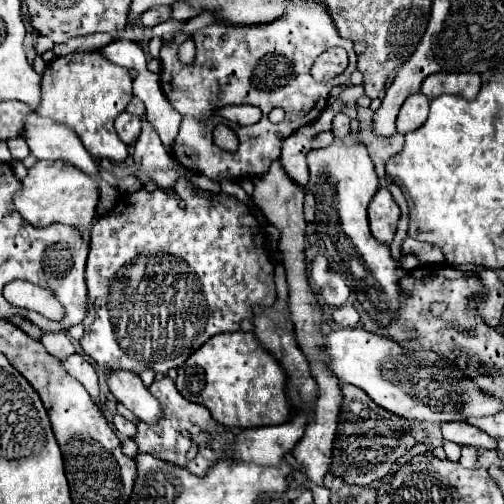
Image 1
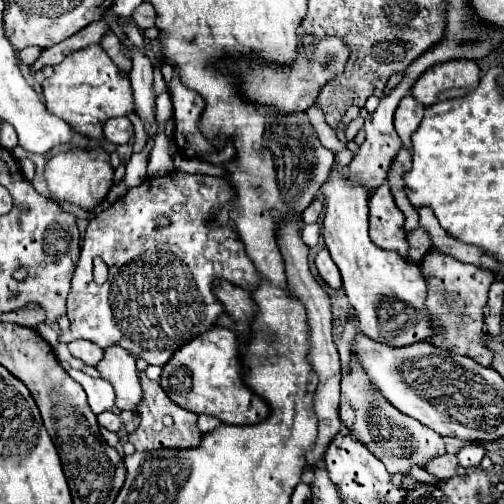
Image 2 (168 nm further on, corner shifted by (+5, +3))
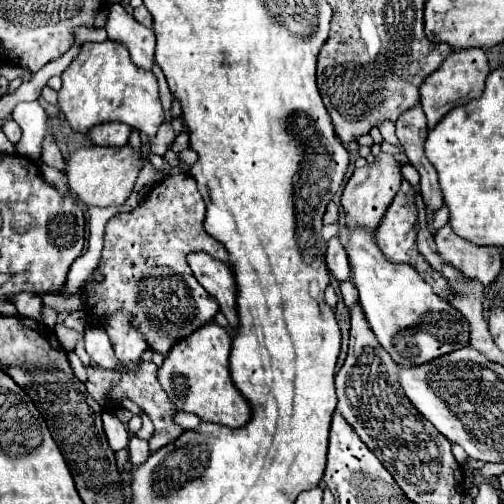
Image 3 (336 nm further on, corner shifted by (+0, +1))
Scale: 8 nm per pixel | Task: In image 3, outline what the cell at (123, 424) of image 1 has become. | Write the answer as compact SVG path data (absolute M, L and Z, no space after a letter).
M103 411L103 429L105 429L107 441L113 451L121 451L129 445L127 427L117 419L117 415L113 411Z

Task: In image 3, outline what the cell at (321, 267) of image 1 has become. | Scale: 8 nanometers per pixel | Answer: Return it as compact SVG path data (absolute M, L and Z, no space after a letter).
M339 237L329 239L329 247L327 247L327 267L337 277L337 281L345 281L351 275L349 261L347 261L347 251L341 245Z

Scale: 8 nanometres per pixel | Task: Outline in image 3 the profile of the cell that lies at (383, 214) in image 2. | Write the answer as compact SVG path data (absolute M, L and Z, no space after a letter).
M403 179L401 189L399 189L399 195L393 199L391 207L387 209L387 215L383 217L383 223L379 225L379 231L377 231L377 235L375 235L375 241L377 241L377 245L379 245L379 249L383 251L383 255L385 255L387 261L411 265L411 267L433 287L433 291L435 291L441 299L451 301L453 295L455 295L455 291L451 289L451 285L447 283L447 279L445 279L441 273L437 273L437 271L423 259L423 255L419 253L419 249L417 249L417 231L419 231L419 227L417 227L415 191L413 191L411 185Z

